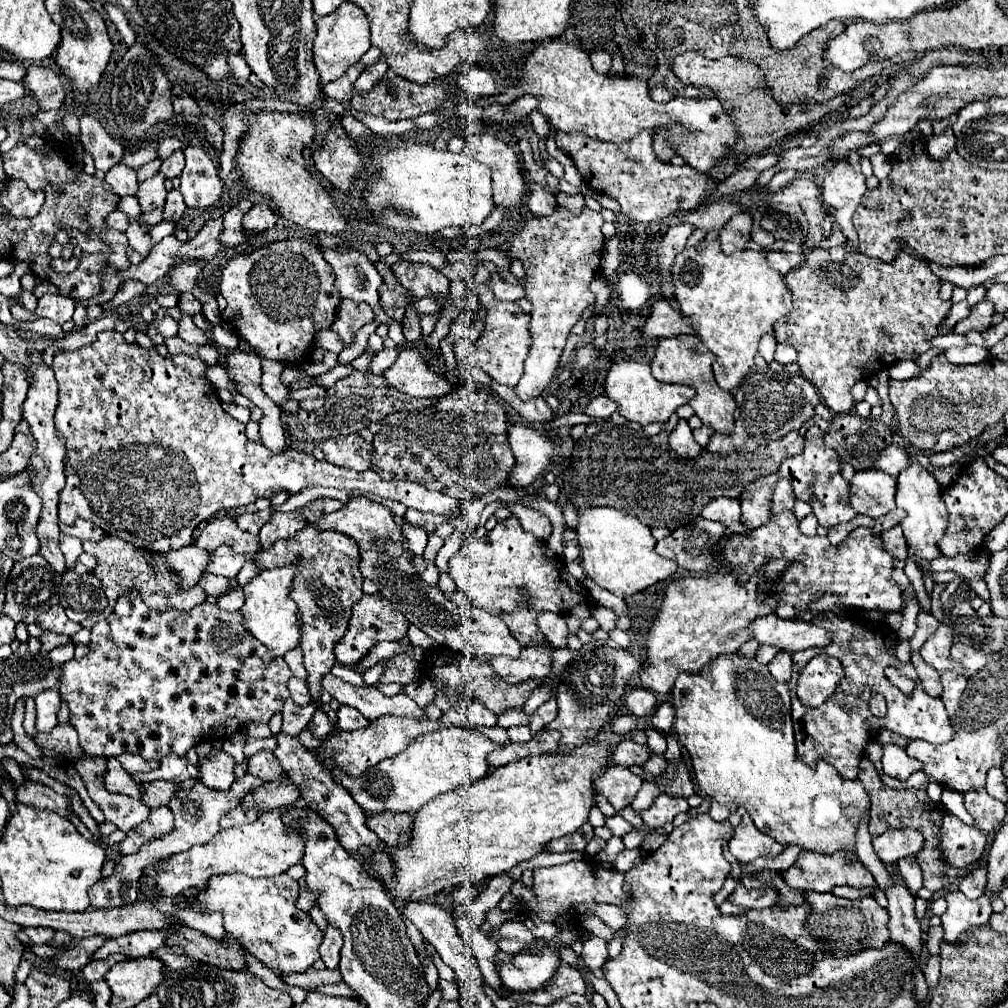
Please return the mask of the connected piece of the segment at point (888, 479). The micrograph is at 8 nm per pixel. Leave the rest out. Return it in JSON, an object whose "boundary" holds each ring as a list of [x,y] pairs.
{"boundary":[[[876,469],[858,471],[850,483],[850,503],[856,513],[878,519],[896,509],[896,487],[898,483],[892,475],[880,473]]]}

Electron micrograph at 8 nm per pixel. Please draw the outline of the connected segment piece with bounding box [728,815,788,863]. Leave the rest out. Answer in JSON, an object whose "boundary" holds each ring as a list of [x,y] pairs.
{"boundary":[[[744,815],[740,825],[734,829],[734,835],[732,835],[728,847],[730,847],[730,853],[740,863],[750,863],[764,855],[778,855],[788,845],[780,845],[780,843],[776,843],[776,839],[768,837],[766,833],[760,833],[756,829],[756,825],[750,821],[750,817]]]}

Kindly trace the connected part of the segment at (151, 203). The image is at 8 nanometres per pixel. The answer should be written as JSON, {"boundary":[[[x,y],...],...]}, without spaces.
{"boundary":[[[158,171],[150,179],[140,183],[138,195],[142,211],[152,211],[156,207],[162,207],[166,201],[166,189],[164,189],[164,175]]]}

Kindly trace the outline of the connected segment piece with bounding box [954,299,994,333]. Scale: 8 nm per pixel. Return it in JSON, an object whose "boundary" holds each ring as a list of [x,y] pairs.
{"boundary":[[[984,299],[970,309],[968,319],[962,319],[962,321],[956,323],[954,333],[968,333],[968,331],[988,329],[992,325],[992,315],[994,315],[994,307],[992,307],[990,301]]]}

